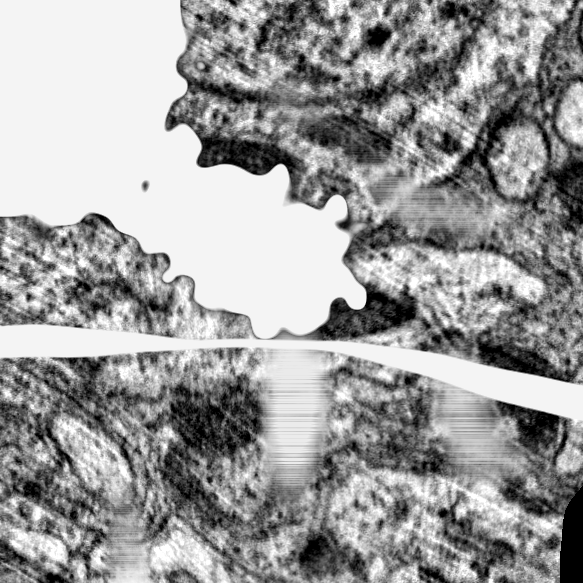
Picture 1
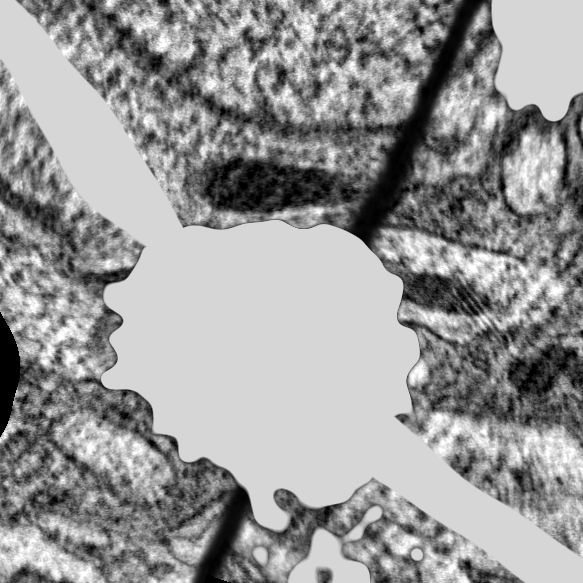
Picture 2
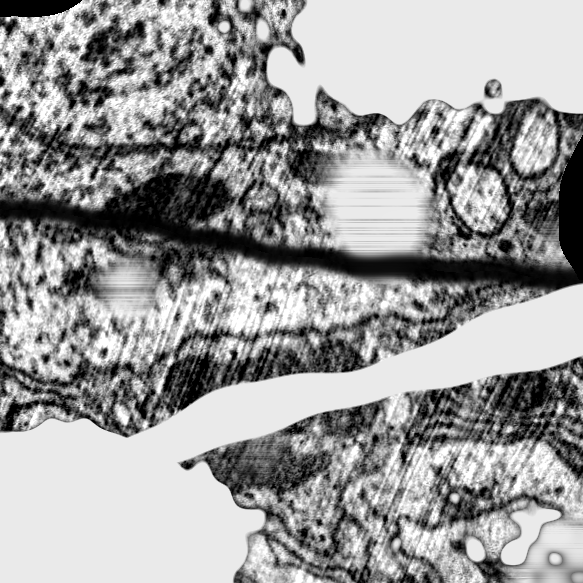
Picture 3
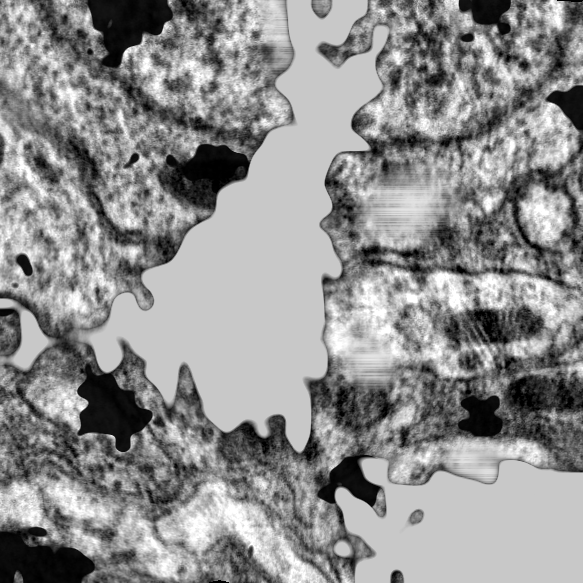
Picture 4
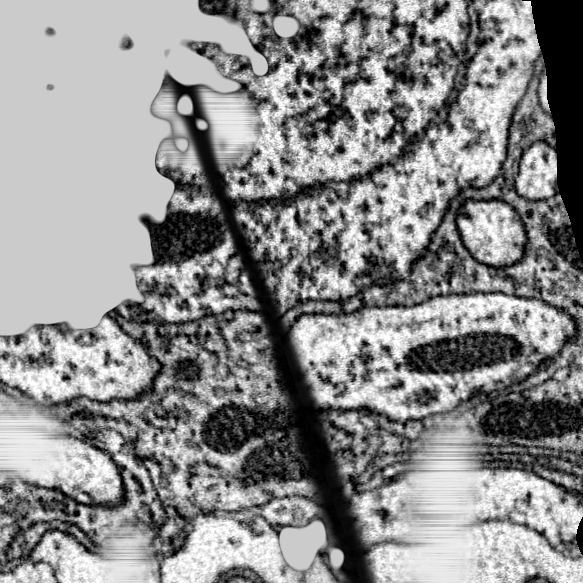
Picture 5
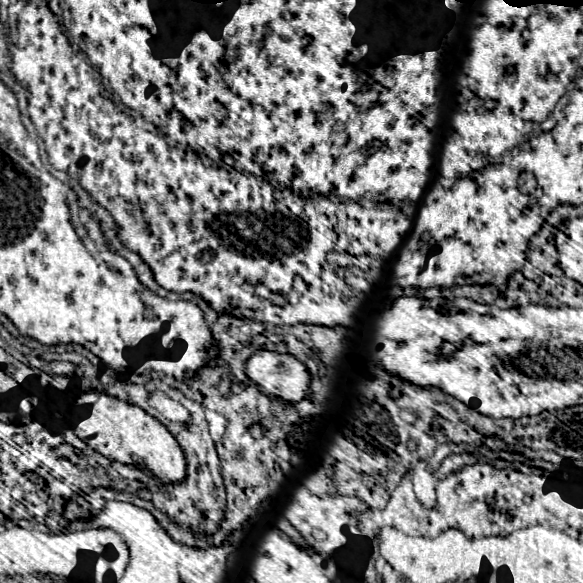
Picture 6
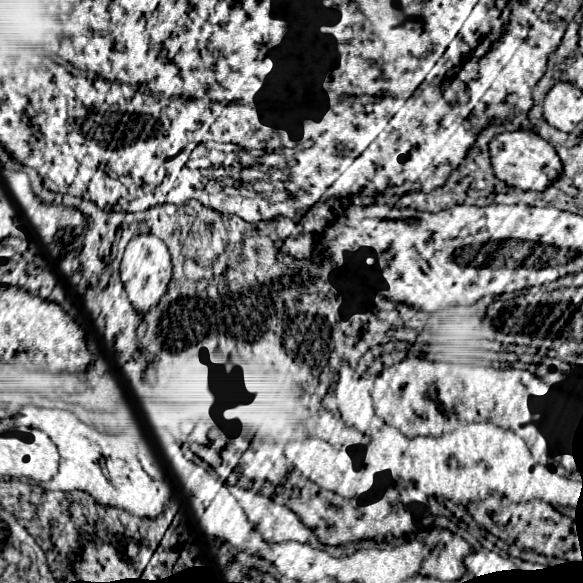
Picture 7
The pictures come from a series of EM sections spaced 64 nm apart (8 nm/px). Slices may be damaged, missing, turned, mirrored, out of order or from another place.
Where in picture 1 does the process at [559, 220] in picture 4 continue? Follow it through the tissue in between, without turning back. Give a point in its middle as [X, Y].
[519, 172]

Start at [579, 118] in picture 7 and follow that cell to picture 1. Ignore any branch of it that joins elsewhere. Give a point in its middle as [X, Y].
[580, 115]

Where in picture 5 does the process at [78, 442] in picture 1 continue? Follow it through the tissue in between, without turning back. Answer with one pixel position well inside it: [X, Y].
[71, 465]

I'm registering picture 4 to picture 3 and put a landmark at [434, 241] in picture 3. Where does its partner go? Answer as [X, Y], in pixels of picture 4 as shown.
[488, 251]

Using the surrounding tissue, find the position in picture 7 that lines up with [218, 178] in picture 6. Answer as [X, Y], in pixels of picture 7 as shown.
[92, 86]

